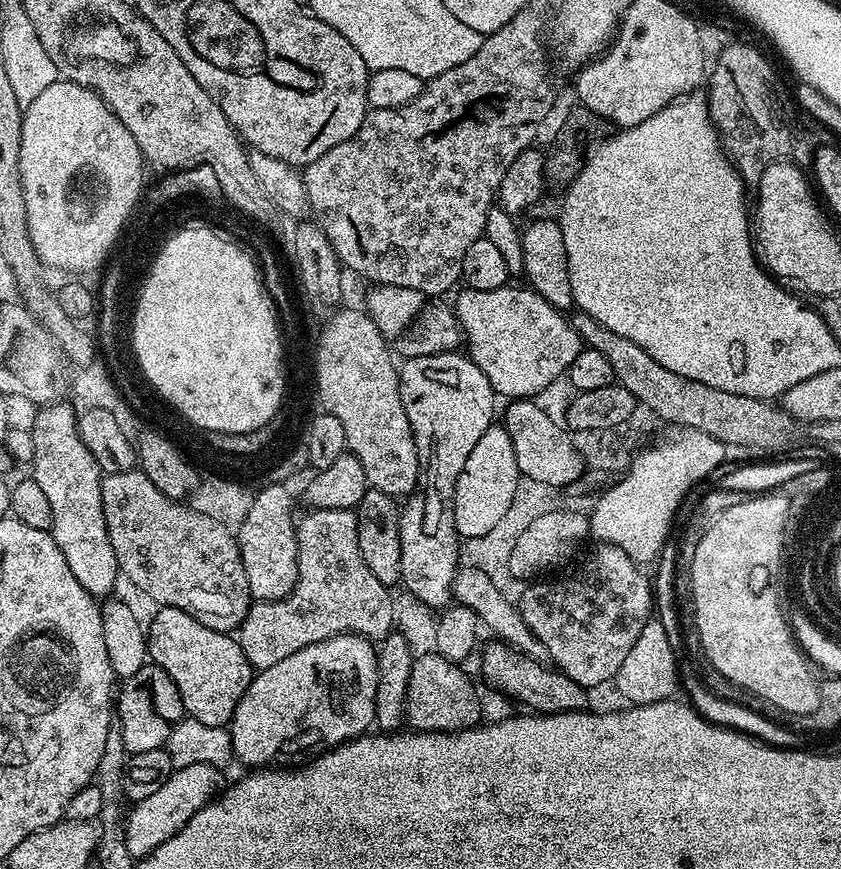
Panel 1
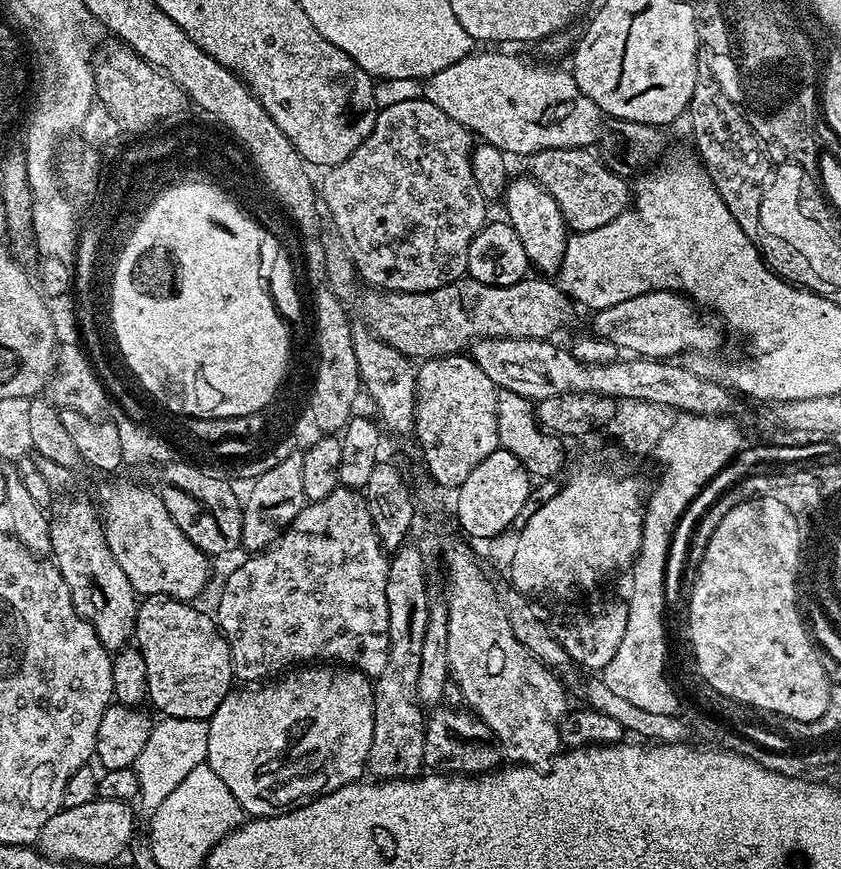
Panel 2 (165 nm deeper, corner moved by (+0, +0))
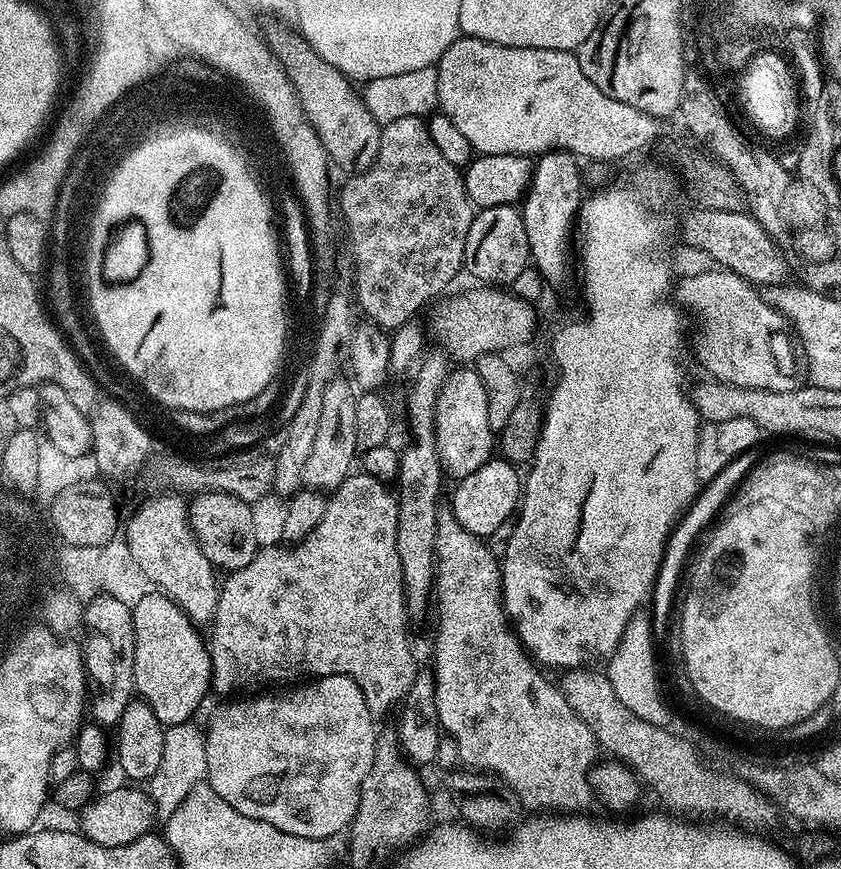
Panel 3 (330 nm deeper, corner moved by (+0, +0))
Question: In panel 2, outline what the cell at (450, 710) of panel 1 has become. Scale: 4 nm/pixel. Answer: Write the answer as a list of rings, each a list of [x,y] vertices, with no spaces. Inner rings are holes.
[[[445,706],[437,707],[433,712],[436,713],[433,716],[431,713],[424,725],[424,763],[433,773],[479,774],[491,772],[501,763],[502,756],[494,743],[490,726],[486,726],[486,722],[479,720],[475,712],[465,710],[463,707],[448,708]]]

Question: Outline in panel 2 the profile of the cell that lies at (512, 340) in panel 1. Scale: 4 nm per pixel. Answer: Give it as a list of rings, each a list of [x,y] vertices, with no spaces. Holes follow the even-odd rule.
[[[675,290],[643,292],[626,302],[595,309],[592,320],[595,335],[608,340],[618,350],[646,360],[672,360],[683,352],[716,352],[724,336],[693,301]]]

